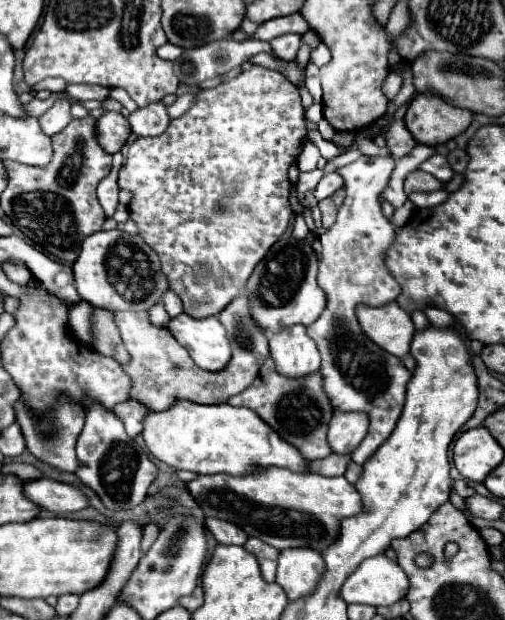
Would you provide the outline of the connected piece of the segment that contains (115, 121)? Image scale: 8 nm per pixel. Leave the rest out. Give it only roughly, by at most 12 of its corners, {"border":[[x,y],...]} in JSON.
{"border":[[105,112],[97,120],[99,146],[119,152],[131,134],[127,118]]}

